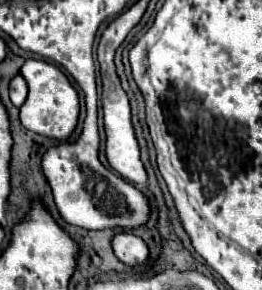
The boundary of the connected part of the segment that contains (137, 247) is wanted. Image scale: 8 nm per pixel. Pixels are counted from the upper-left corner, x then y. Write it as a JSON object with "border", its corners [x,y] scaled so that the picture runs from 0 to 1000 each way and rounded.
{"border":[[[450,800],[427,814],[427,862],[443,890],[489,917],[550,910],[565,890],[565,848],[542,821],[511,814],[504,800]]]}

